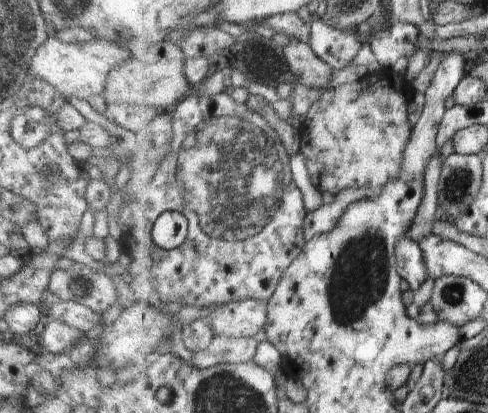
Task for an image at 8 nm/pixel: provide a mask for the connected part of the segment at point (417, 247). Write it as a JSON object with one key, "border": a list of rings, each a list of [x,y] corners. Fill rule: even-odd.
{"border":[[[409,236],[398,242],[398,259],[402,277],[409,283],[413,291],[419,290],[428,278],[426,256],[420,242]]]}

